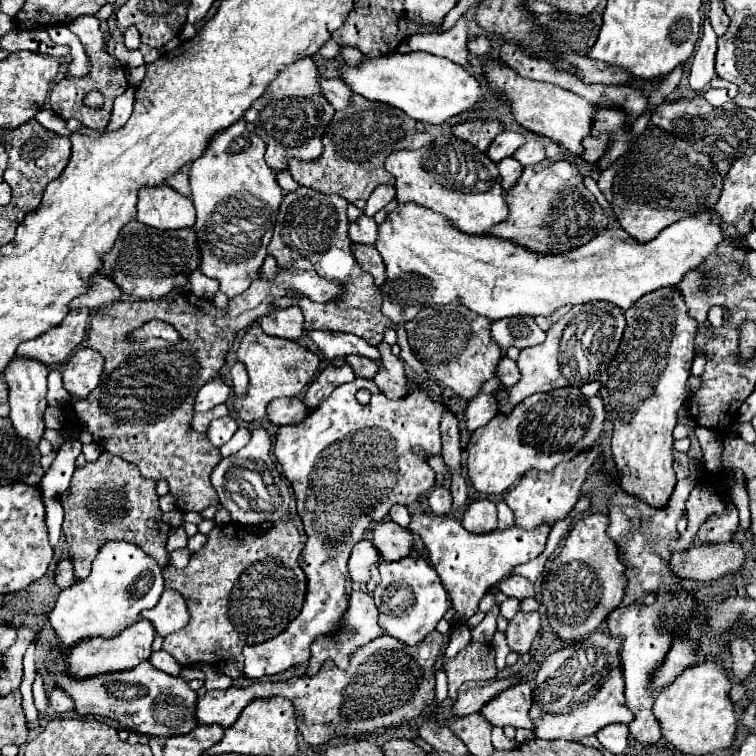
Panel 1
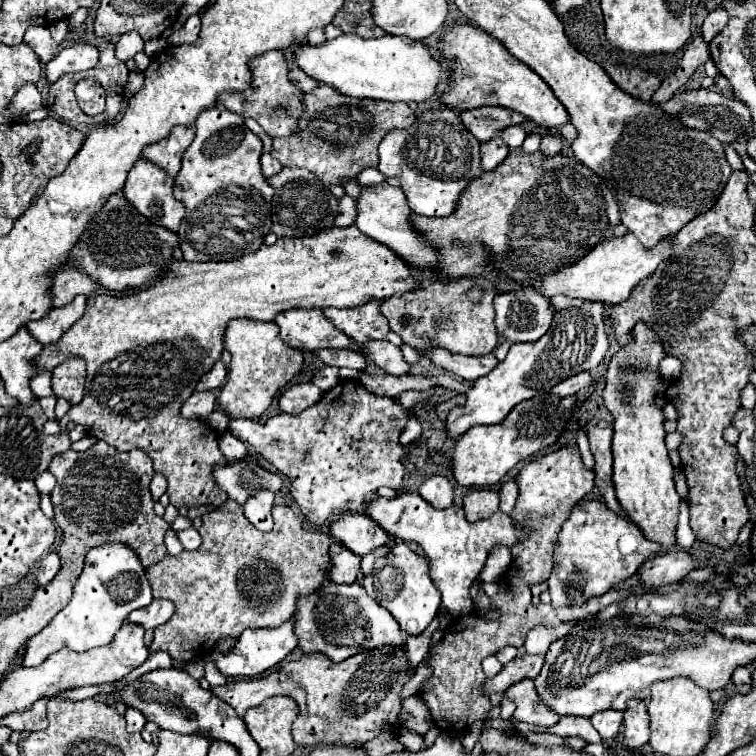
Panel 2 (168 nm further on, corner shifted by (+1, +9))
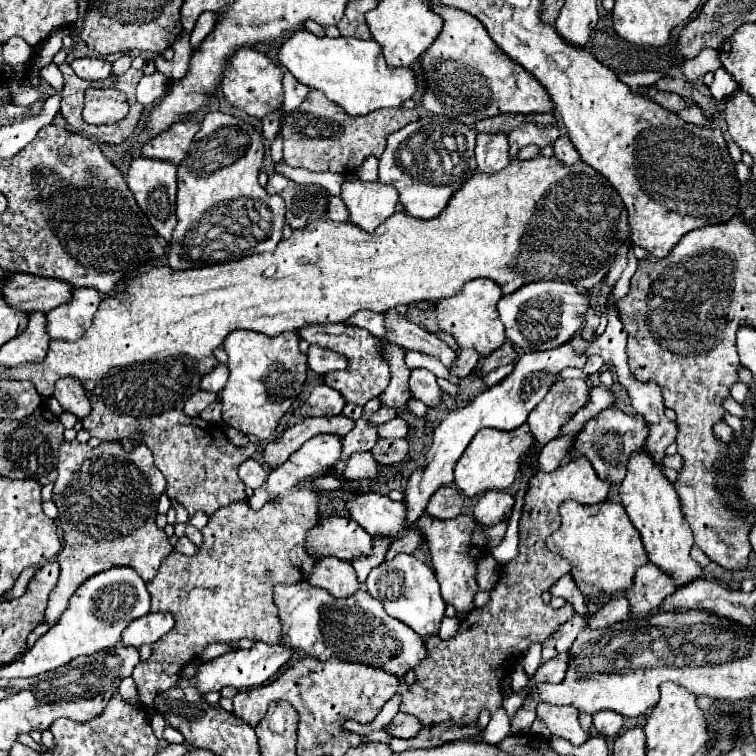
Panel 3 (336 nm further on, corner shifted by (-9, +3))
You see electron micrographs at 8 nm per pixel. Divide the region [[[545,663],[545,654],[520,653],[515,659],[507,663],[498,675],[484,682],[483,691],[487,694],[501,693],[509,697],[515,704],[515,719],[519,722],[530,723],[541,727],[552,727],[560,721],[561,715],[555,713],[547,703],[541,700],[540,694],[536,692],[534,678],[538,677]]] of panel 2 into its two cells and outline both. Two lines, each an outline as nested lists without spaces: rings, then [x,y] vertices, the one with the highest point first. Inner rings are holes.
[[[520,653],[515,659],[507,663],[498,675],[484,682],[483,691],[487,694],[504,694],[511,685],[524,679],[534,680],[538,677],[545,663],[545,654]]]
[[[524,679],[511,685],[503,696],[509,697],[515,704],[515,719],[541,727],[552,727],[560,721],[561,715],[555,713],[536,692],[534,682]]]

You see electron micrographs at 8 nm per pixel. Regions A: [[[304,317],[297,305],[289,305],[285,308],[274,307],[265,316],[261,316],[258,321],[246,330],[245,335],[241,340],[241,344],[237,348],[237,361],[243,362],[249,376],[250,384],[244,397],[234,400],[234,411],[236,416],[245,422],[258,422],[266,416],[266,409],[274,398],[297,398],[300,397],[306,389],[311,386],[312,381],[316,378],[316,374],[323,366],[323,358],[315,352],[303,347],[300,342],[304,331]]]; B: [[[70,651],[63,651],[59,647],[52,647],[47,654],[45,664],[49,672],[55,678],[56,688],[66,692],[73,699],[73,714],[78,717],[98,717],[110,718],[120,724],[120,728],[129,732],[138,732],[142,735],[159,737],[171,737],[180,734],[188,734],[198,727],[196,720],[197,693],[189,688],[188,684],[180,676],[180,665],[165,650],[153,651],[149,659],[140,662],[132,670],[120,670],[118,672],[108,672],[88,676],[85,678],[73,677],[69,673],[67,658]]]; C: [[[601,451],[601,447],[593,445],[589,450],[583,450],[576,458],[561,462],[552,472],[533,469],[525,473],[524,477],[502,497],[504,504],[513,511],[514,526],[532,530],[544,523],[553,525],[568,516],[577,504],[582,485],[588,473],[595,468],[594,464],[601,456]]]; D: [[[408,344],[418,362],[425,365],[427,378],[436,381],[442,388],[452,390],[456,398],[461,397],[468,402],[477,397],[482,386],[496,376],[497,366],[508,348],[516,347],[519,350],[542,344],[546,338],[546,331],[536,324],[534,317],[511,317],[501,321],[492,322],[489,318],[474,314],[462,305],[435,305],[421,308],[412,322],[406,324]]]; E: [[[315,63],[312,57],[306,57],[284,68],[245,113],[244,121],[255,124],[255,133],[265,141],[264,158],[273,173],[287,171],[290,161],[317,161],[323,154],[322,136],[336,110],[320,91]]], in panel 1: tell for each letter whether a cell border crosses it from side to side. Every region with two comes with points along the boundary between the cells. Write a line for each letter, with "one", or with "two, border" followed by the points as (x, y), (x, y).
A: two, border (257, 322), (269, 335), (299, 341)
B: two, border (148, 659), (158, 669), (178, 677)
C: one
D: two, border (492, 322), (489, 328), (489, 336), (503, 353)
E: one

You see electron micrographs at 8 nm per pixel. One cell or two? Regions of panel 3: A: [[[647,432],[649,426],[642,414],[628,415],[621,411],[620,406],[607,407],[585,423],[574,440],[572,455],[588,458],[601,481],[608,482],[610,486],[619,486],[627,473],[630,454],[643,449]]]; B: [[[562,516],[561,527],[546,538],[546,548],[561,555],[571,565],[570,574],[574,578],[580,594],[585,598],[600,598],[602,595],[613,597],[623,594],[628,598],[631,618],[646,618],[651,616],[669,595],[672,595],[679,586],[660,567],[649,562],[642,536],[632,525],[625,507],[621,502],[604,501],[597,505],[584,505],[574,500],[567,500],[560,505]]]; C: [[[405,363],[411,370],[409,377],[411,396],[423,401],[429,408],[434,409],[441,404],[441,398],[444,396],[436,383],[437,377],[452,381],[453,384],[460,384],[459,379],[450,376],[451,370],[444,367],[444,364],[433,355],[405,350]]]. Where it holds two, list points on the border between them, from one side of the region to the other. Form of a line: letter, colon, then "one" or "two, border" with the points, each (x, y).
A: one
B: two, border (649, 562), (646, 562), (635, 571), (633, 583), (623, 594)
C: two, border (410, 369), (417, 367), (427, 368), (436, 377)

